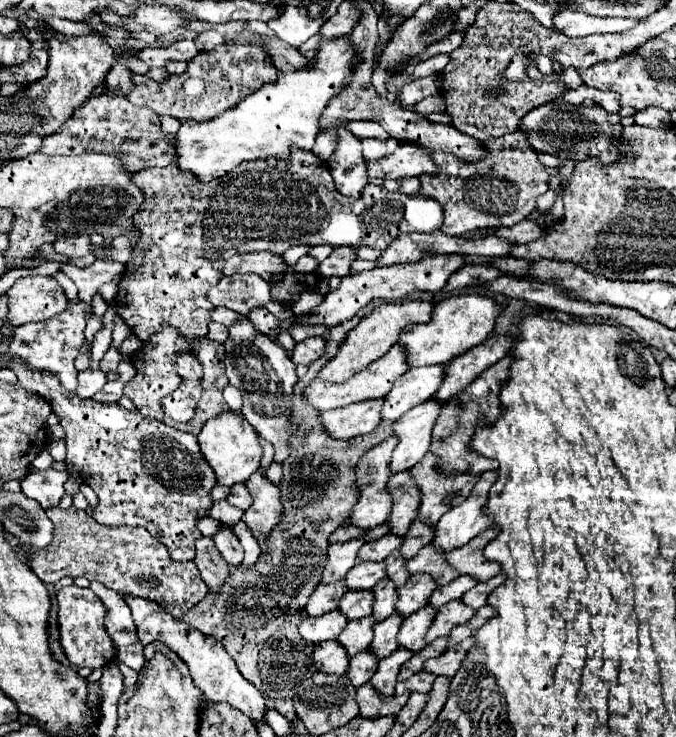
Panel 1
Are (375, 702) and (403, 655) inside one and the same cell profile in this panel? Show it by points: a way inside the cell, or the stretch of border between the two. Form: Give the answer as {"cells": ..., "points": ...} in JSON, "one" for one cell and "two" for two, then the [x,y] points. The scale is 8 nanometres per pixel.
{"cells":"two","points":[[370,682],[370,684],[376,689],[376,692],[382,693],[384,696],[390,697],[391,695],[395,694]]}

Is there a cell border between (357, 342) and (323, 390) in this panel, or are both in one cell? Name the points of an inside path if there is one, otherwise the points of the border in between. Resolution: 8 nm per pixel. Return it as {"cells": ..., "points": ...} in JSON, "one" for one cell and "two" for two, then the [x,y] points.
{"cells":"two","points":[[317,378],[334,382],[347,381],[355,373],[366,369],[373,361],[378,361],[381,357],[384,357],[395,343],[400,342]]}

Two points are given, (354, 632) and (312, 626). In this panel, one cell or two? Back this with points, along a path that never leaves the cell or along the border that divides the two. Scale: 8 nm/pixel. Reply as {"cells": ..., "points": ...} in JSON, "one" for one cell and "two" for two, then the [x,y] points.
{"cells":"two","points":[[338,638],[339,635],[343,632],[343,629],[345,629],[345,627],[348,625],[348,620]]}

